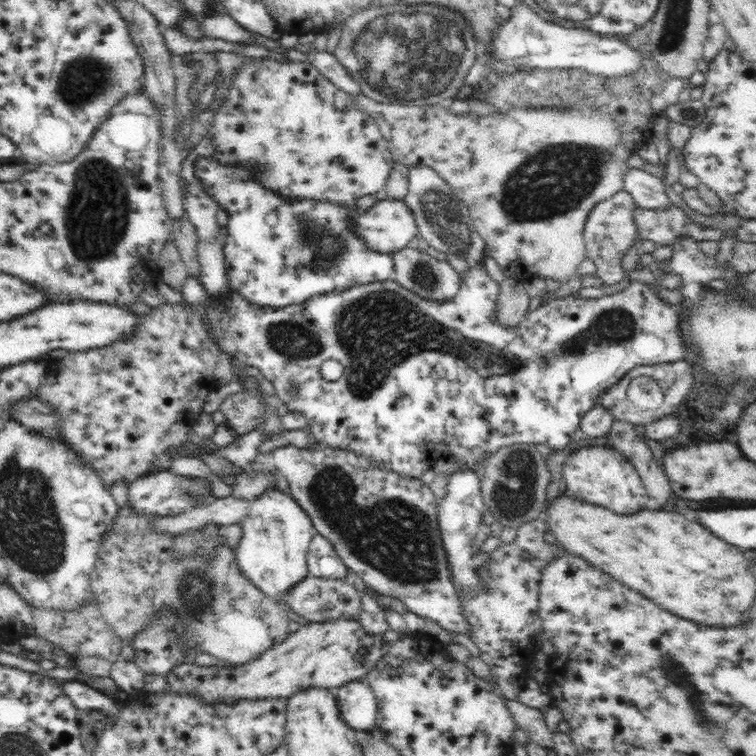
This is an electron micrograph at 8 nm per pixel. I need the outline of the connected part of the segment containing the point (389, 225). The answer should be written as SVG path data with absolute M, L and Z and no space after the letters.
M381 198L374 206L367 209L364 214L355 214L350 218L350 225L356 235L362 238L364 244L370 249L381 253L393 253L401 248L412 245L418 239L418 225L414 213L404 200L388 200Z

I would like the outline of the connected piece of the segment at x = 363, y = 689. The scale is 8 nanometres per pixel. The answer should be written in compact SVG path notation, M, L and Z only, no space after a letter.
M358 680L358 688L352 684L343 684L334 690L340 716L345 723L362 736L374 731L378 718L378 701L374 691Z

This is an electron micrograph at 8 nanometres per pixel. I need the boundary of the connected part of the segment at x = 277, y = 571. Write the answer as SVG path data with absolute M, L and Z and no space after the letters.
M269 489L251 501L247 516L234 532L236 560L243 575L290 614L292 610L280 598L294 584L307 577L307 552L316 533L308 513L291 495L278 489Z

